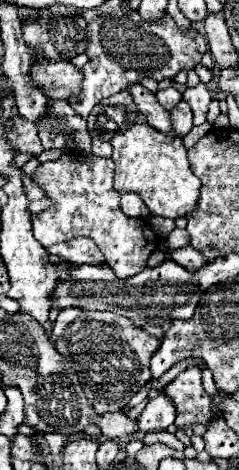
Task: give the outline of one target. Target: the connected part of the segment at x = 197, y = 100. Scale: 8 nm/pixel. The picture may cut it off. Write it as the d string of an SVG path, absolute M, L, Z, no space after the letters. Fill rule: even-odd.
M200 83L198 87L184 91L184 101L190 105L190 109L194 113L194 125L202 125L206 121L206 111L212 101L210 91Z

